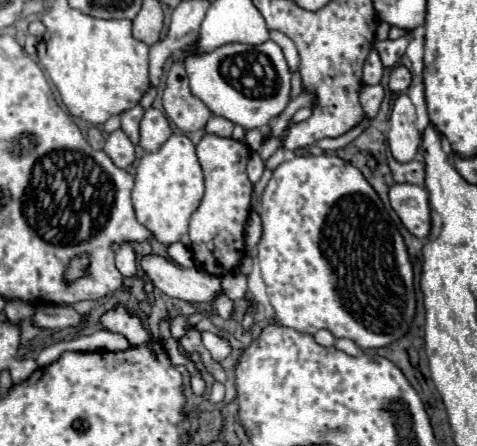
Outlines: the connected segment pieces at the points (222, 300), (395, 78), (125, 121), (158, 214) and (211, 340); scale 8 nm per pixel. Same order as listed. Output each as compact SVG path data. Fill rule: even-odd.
M216 294L216 302L214 302L214 308L216 308L216 312L222 316L222 318L230 318L230 314L232 314L232 300L230 298L226 298L226 296L222 296L222 294Z
M398 64L392 68L392 74L390 74L390 90L392 92L406 92L410 86L410 80L412 80L410 70L406 66Z
M138 104L136 108L130 108L128 112L122 112L120 114L120 118L122 118L122 130L128 134L128 138L134 142L134 144L138 144L138 140L140 140L140 118L142 118L142 114L144 114L144 108Z
M172 134L156 152L146 152L136 168L132 204L140 224L144 224L162 244L186 242L188 220L204 194L204 176L196 158L196 148L184 134Z
M202 332L202 344L212 354L212 358L218 360L218 362L222 362L224 358L228 358L230 352L232 352L232 346L230 346L228 338L212 334L212 332Z

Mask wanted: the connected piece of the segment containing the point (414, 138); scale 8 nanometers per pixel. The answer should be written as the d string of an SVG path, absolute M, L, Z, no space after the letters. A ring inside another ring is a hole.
M400 94L394 102L388 130L388 144L398 162L410 162L420 146L420 132L416 128L416 108L408 94Z

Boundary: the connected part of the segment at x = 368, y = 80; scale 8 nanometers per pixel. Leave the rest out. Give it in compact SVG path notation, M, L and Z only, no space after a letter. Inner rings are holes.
M372 48L364 64L364 84L378 84L382 78L382 72L384 72L384 66L380 62L378 50Z

